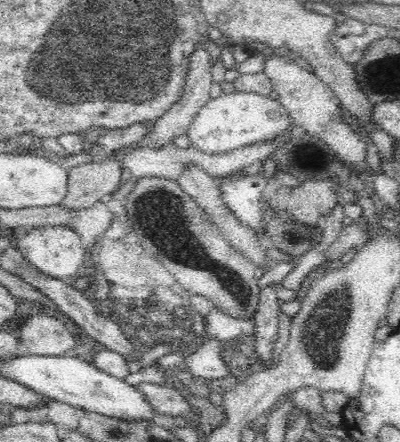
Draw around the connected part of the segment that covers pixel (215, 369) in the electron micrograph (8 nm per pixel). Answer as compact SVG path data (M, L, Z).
M206 339L195 352L186 354L183 368L189 370L195 377L231 378L229 366L221 357L223 344L217 339Z

